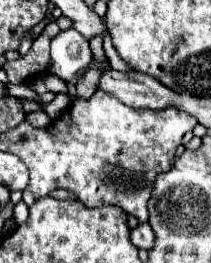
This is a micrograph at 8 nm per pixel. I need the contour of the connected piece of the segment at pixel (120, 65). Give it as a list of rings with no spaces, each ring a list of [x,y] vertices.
[[[104,20],[104,52],[106,52],[106,56],[108,56],[112,68],[116,68],[116,70],[130,70],[130,68],[122,62],[122,58],[118,58],[118,54],[116,54],[114,46],[112,46],[110,32],[108,32],[108,28],[106,28],[106,20]]]

